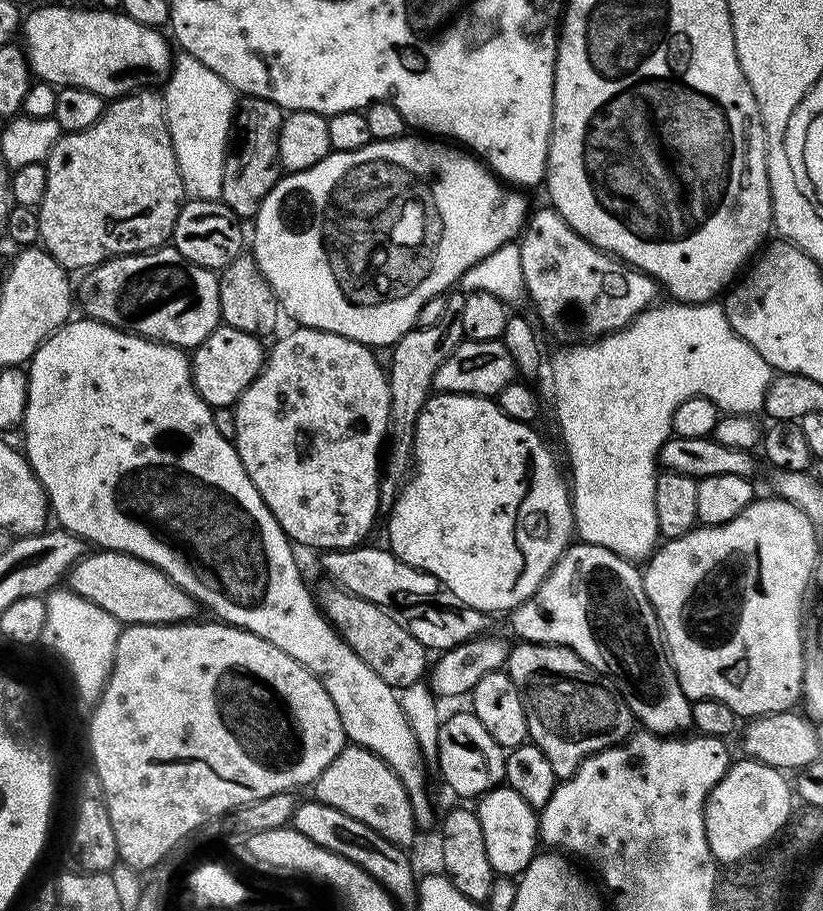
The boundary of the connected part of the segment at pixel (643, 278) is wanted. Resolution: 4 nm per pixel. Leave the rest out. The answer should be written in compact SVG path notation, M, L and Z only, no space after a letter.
M545 206L531 213L526 227L519 237L518 247L522 262L522 278L525 285L530 286L530 296L536 299L536 312L540 315L539 323L560 343L560 346L575 346L600 339L621 328L628 327L637 316L653 307L657 299L658 285L651 276L639 272L624 263L623 260L609 256L608 253L579 236L565 220L556 213L555 208Z

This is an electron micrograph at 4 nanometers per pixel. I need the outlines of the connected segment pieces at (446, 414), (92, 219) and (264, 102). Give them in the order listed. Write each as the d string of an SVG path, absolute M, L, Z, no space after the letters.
M442 392L429 396L418 418L418 426L414 434L412 458L414 475L399 490L394 506L387 513L388 541L387 547L402 562L414 566L423 572L429 572L438 582L449 588L467 608L476 608L480 612L497 614L511 613L519 604L526 603L542 586L542 582L556 565L556 561L574 540L574 521L572 518L572 493L567 479L560 477L560 464L556 456L544 445L544 440L532 429L531 423L515 420L506 415L495 402L486 396L467 396L466 394L450 394Z
M156 90L129 92L126 96L113 99L105 107L104 112L98 118L98 122L94 122L94 126L81 132L63 133L49 151L46 159L46 194L42 194L42 202L36 212L39 243L45 252L49 252L65 270L72 274L75 274L76 271L79 273L81 270L97 268L99 264L105 264L113 256L133 256L139 252L153 252L154 249L163 248L171 241L174 222L178 222L180 205L185 203L185 200L184 183L182 182L182 174L178 170L178 162L170 138L163 95Z
M244 96L237 103L236 114L232 118L228 152L224 155L220 199L238 218L255 217L266 194L270 194L270 190L274 190L274 186L280 181L282 169L278 154L278 134L285 115L285 109L266 98Z

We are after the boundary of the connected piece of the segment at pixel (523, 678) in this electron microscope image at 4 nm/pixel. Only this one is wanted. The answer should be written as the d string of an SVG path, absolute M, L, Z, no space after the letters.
M520 642L511 649L506 663L506 671L510 679L514 682L514 686L520 691L520 697L524 703L526 710L526 726L528 727L528 740L538 746L538 750L542 750L542 754L546 754L546 759L550 761L550 766L554 766L554 774L557 781L569 780L576 773L576 767L580 765L586 758L590 758L594 754L598 754L607 748L613 748L615 744L621 744L627 740L634 731L634 717L630 706L625 702L624 696L617 690L615 684L609 677L604 676L600 672L595 672L586 662L582 662L582 658L578 658L578 654L574 654L569 648L565 648L558 644L529 644Z

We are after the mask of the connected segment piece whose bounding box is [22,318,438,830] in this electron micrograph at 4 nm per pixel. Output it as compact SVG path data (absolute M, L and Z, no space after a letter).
M69 319L67 324L62 325L58 331L53 332L48 339L44 340L26 365L28 401L22 425L22 433L24 432L22 451L25 458L28 459L28 465L32 467L34 474L42 482L44 493L48 496L48 507L55 523L57 520L60 523L57 525L63 531L81 536L89 545L96 544L92 546L97 549L125 552L162 570L176 585L182 590L186 590L186 594L195 598L201 609L209 608L216 615L213 617L217 621L230 624L233 628L245 628L247 632L252 632L258 638L278 646L278 650L290 654L290 658L294 658L299 664L306 666L306 670L310 670L310 674L314 674L314 678L318 678L318 682L322 682L322 686L326 686L326 694L330 694L330 702L334 702L334 710L338 710L338 718L342 718L342 730L345 737L355 747L365 748L378 754L378 758L382 758L382 762L386 762L386 766L390 766L390 770L394 770L394 774L398 774L404 792L408 796L408 804L412 807L412 819L415 820L417 829L424 830L432 823L433 827L437 823L438 816L432 813L431 798L424 796L424 791L428 788L428 778L424 774L426 761L414 738L414 730L410 728L410 722L402 710L397 689L391 688L386 681L378 678L378 674L374 674L374 670L370 670L370 666L366 666L366 662L362 662L362 658L358 658L358 654L354 654L354 650L350 650L348 643L328 623L314 596L312 600L311 594L308 593L309 585L301 578L294 564L291 553L293 541L288 539L282 526L278 526L278 522L266 506L262 494L258 494L254 482L250 482L250 474L246 474L246 470L238 458L235 443L222 438L222 434L218 434L218 426L214 426L214 409L204 401L194 386L189 353L183 348L175 348L173 344L161 344L159 340L147 340L145 336L135 336L133 332L126 332L122 328L111 328L110 325L97 320L76 319Z

